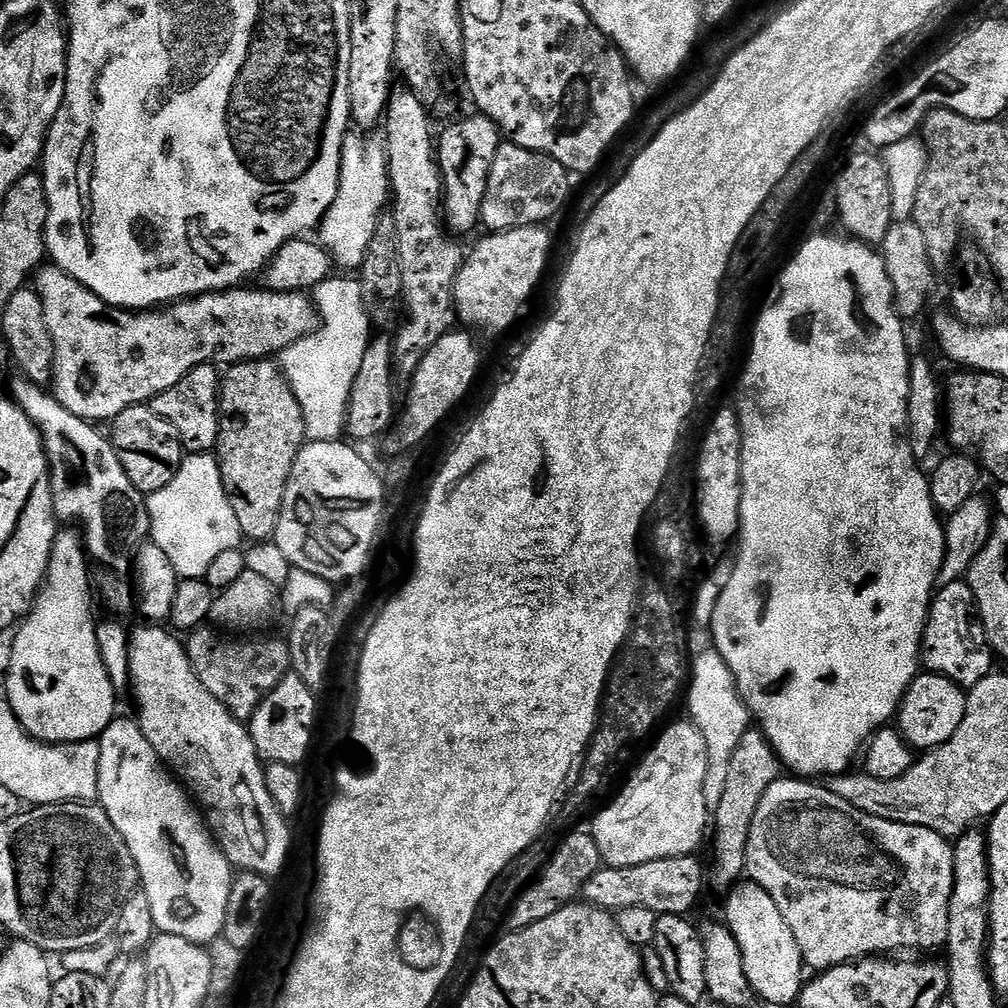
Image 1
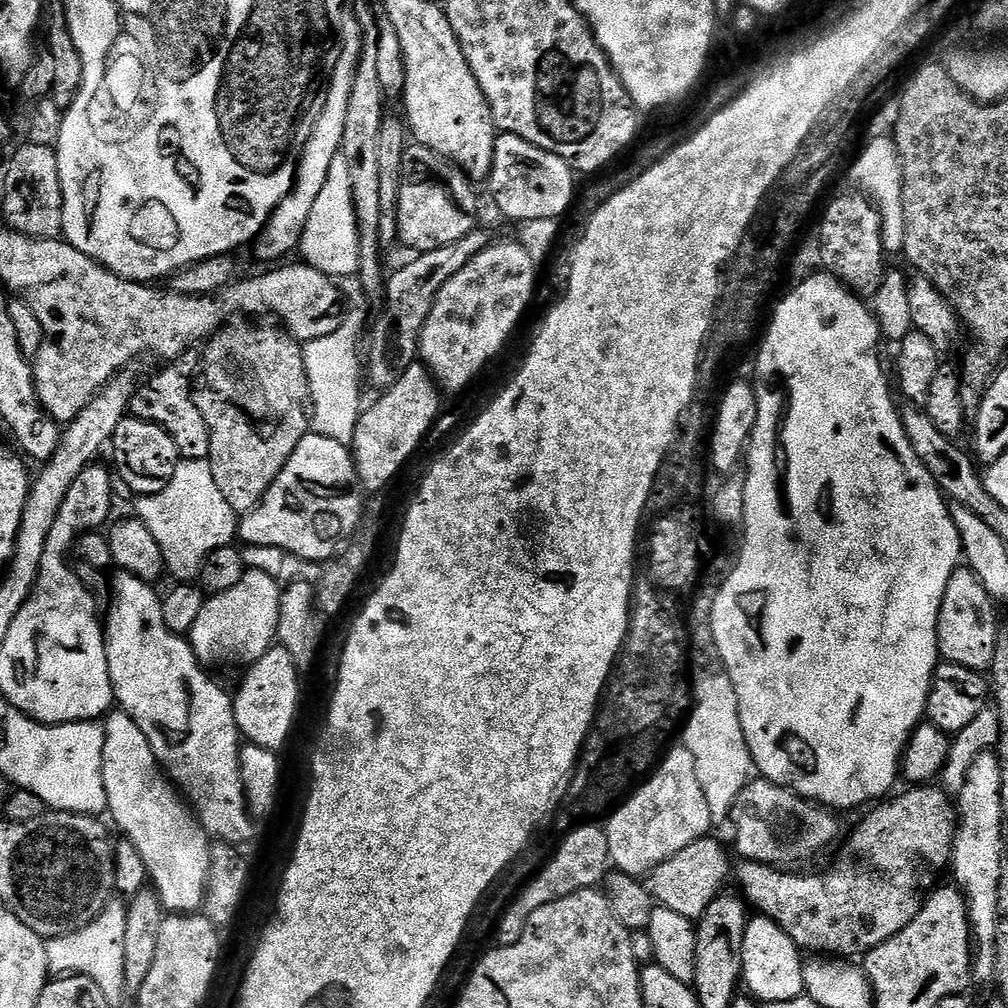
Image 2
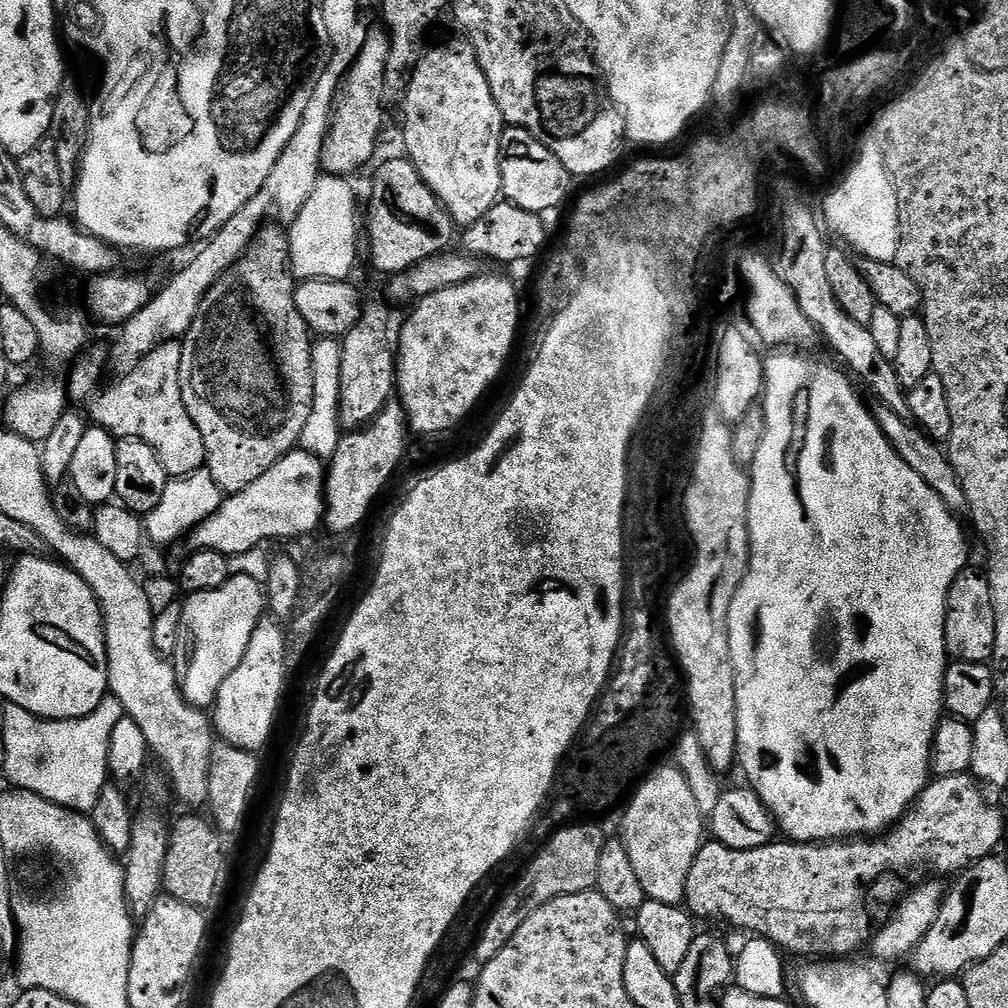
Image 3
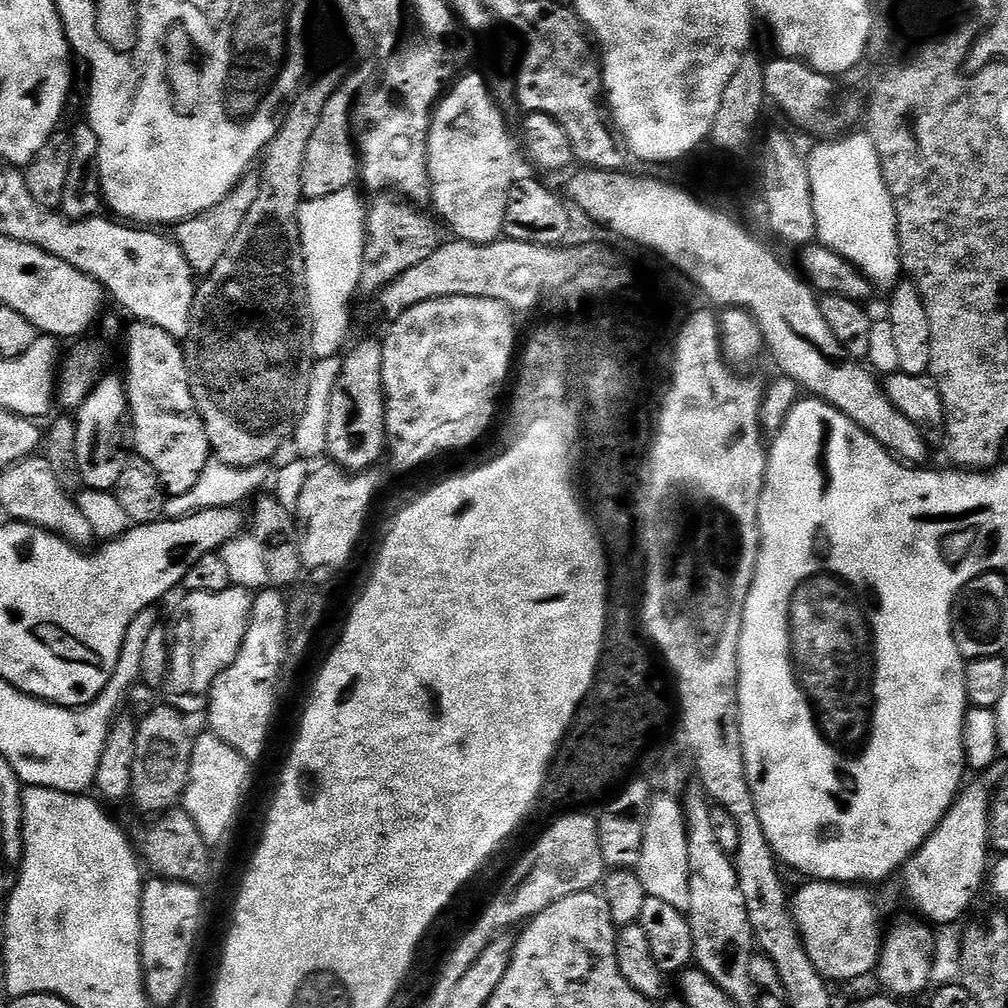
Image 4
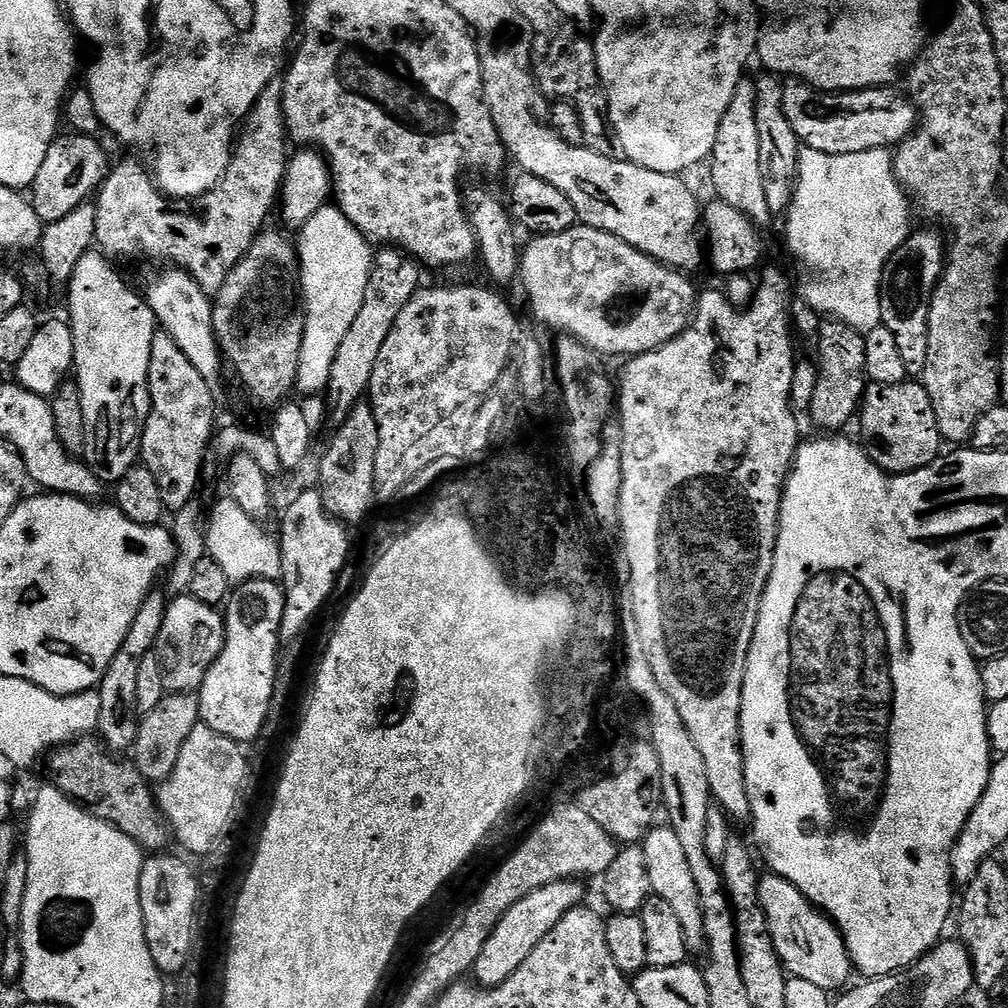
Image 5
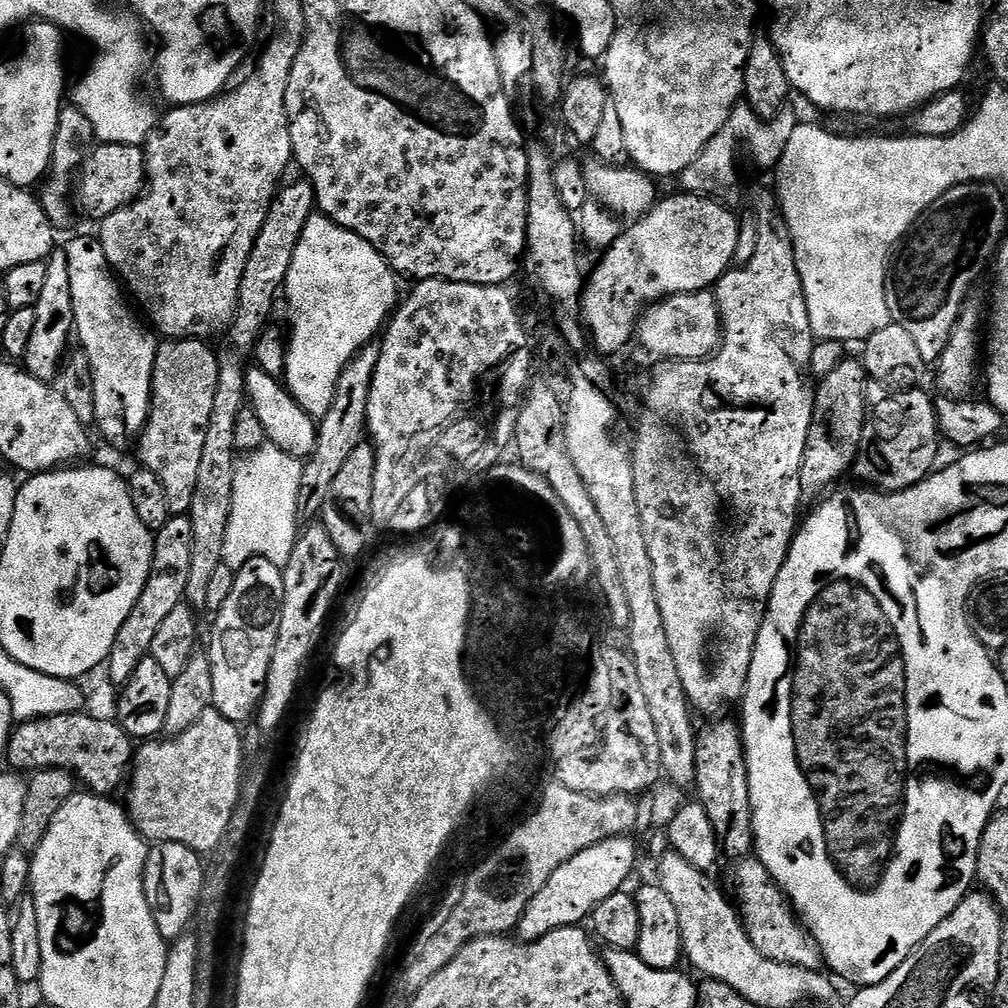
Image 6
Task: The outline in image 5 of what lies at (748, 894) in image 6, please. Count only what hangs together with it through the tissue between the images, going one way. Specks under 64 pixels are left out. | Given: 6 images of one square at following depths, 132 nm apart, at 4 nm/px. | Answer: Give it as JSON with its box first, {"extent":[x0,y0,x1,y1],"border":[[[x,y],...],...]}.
{"extent":[760,871,854,993],"border":[[[774,871],[760,877],[760,901],[768,915],[770,936],[774,938],[774,948],[784,963],[785,973],[789,977],[803,978],[823,992],[839,993],[854,976],[854,969],[844,936],[833,920],[813,906],[789,880]]]}

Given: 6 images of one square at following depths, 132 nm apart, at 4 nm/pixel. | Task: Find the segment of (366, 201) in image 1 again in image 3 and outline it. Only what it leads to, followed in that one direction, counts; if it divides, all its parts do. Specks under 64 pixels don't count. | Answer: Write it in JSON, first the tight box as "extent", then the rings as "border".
{"extent":[288,175,356,281],"border":[[[321,175],[288,232],[292,271],[301,281],[347,281],[356,264],[356,196],[347,179]]]}

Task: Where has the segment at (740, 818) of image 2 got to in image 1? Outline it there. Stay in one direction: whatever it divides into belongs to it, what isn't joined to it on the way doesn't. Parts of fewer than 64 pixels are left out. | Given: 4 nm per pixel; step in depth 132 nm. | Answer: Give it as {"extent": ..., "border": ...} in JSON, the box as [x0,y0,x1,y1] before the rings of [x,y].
{"extent":[746,778,954,970],"border":[[[781,778],[766,790],[762,802],[758,802],[758,810],[754,813],[754,826],[750,826],[750,838],[746,846],[746,872],[750,880],[762,886],[774,898],[774,903],[782,912],[787,926],[794,934],[794,939],[801,947],[801,958],[812,970],[833,968],[839,964],[850,964],[865,958],[876,958],[881,954],[900,954],[903,948],[940,948],[948,943],[948,915],[950,914],[950,894],[954,890],[954,854],[953,845],[945,837],[934,830],[922,826],[910,826],[890,822],[886,818],[867,816],[862,810],[850,806],[850,802],[842,802],[838,794],[834,794],[826,786],[809,782],[804,778]]]}

